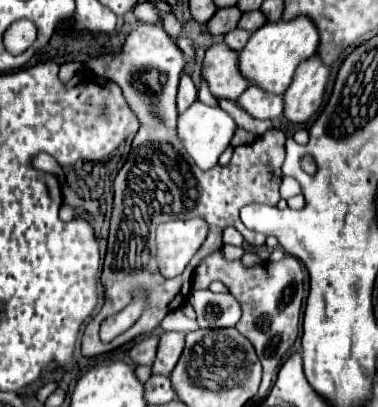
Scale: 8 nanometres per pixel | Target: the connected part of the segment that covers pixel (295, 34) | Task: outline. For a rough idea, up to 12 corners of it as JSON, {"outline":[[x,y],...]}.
{"outline":[[309,16],[265,24],[239,52],[259,88],[283,94],[319,48]]}

